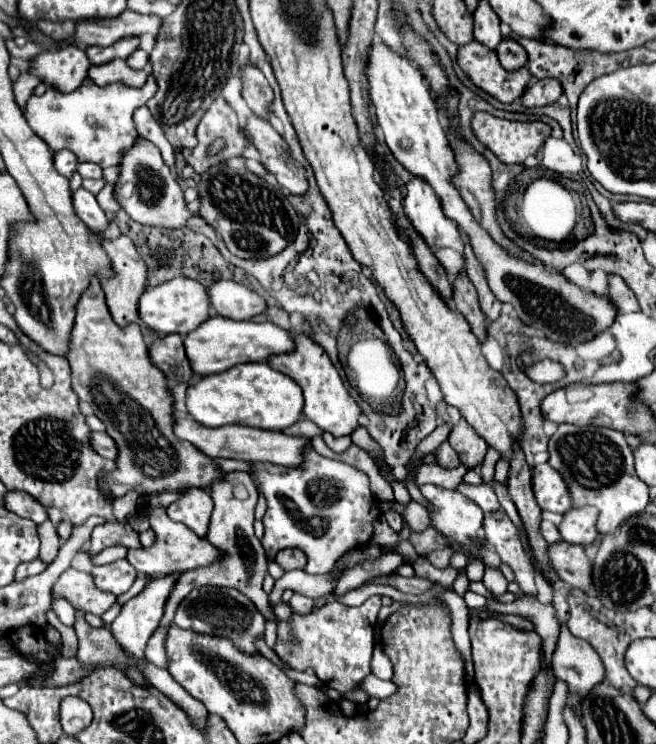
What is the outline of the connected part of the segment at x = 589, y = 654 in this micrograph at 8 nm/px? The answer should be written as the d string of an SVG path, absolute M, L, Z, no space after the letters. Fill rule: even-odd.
M560 626L560 640L552 654L554 676L568 686L568 704L580 716L580 700L592 692L592 688L604 682L604 664L596 650L572 636L566 626Z

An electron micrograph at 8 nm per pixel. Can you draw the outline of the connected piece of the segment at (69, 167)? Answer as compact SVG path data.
M60 150L60 152L54 154L54 166L56 166L56 170L58 170L62 176L72 178L72 174L76 172L78 160L76 160L76 156L74 156L70 150L64 150L64 152Z

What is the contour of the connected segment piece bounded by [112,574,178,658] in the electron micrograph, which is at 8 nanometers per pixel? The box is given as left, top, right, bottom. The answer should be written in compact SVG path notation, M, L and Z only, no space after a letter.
M168 574L168 576L160 576L160 578L152 578L146 588L134 596L132 600L128 600L124 606L122 606L122 612L118 614L118 618L112 622L112 632L116 636L116 640L122 644L122 648L134 656L134 658L144 658L144 648L146 648L146 642L150 638L150 634L158 628L162 616L164 616L164 604L176 584L176 574Z

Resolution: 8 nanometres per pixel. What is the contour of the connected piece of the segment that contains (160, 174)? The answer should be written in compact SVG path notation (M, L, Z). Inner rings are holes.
M136 138L134 146L122 152L120 160L120 176L114 188L116 200L126 214L144 226L160 226L160 228L182 228L192 212L186 208L184 192L170 168L162 160L162 154L156 144L146 138Z

